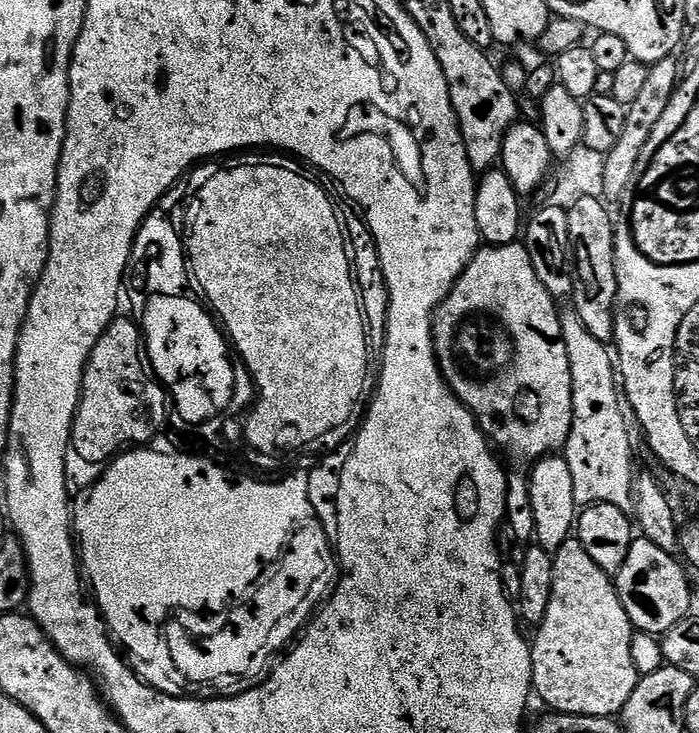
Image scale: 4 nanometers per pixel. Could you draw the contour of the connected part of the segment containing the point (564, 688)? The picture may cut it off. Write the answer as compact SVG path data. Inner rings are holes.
M569 538L554 553L554 590L546 618L531 641L532 686L556 714L615 717L634 694L638 673L630 658L634 631L616 593L613 577L586 554L578 538Z

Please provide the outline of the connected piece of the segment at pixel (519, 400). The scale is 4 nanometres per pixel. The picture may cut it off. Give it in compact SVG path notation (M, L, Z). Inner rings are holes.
M523 243L497 244L484 246L472 257L472 261L466 266L466 270L456 283L452 285L450 294L436 307L432 313L432 341L436 351L436 361L440 364L440 375L448 384L448 389L472 411L472 417L484 431L484 435L501 453L513 456L516 460L528 460L535 462L543 456L551 456L559 453L564 443L570 438L570 426L572 425L572 379L570 378L570 358L566 354L566 342L562 338L562 326L560 325L561 309L557 301L538 282L538 274L534 274L534 262L530 262L530 254L524 249Z

